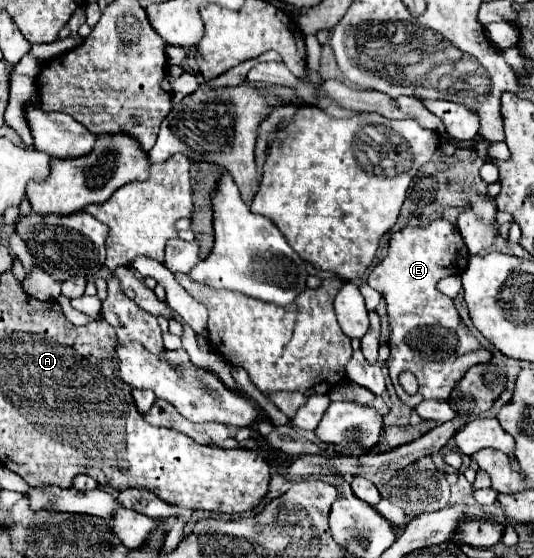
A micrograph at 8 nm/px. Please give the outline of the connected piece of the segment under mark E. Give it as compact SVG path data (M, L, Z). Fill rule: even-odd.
M436 219L426 227L404 227L398 233L392 233L390 237L390 247L386 259L382 259L368 275L368 285L376 289L388 303L388 325L390 325L390 359L388 359L388 369L390 369L390 379L394 383L396 395L400 397L402 403L408 407L416 407L424 399L436 399L436 401L446 401L450 391L454 389L456 381L466 373L468 367L476 363L488 363L492 353L480 345L480 341L470 333L470 329L462 323L458 317L458 311L454 307L454 301L446 297L444 293L438 291L438 281L448 277L448 275L460 275L466 269L468 263L468 249L464 245L464 239L460 237L458 227L452 221L446 219ZM410 371L418 379L418 393L408 395L404 387L400 385L398 377L400 373Z

